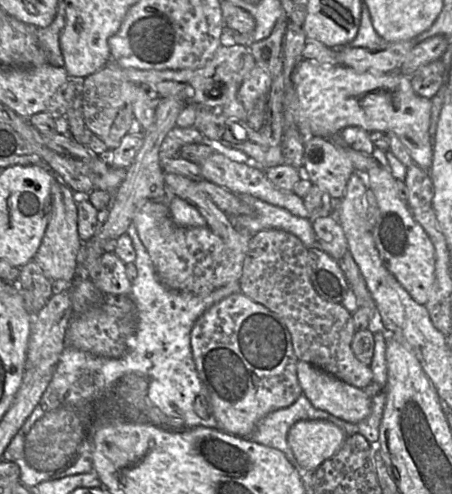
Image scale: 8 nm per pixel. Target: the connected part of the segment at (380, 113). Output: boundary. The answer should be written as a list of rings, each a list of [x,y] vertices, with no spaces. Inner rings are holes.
[[[303,59],[293,72],[293,83],[297,95],[295,122],[301,135],[332,138],[349,126],[373,131],[392,132],[406,146],[413,163],[429,172],[432,166],[433,141],[429,134],[431,117],[431,99],[417,95],[411,84],[411,77],[394,71],[390,73],[357,72],[346,66],[321,65],[312,60]]]

